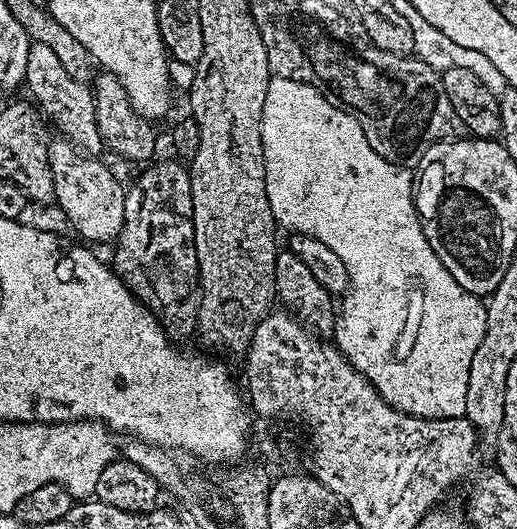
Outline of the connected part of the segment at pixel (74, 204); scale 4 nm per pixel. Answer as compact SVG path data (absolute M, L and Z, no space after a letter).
M55 138L50 141L47 149L49 166L53 174L53 197L54 203L59 203L61 211L67 215L67 220L80 232L82 239L87 242L91 240L111 240L118 237L123 219L125 218L125 188L119 185L119 180L102 164L102 159L88 156L79 151L78 148L72 148L66 140Z

